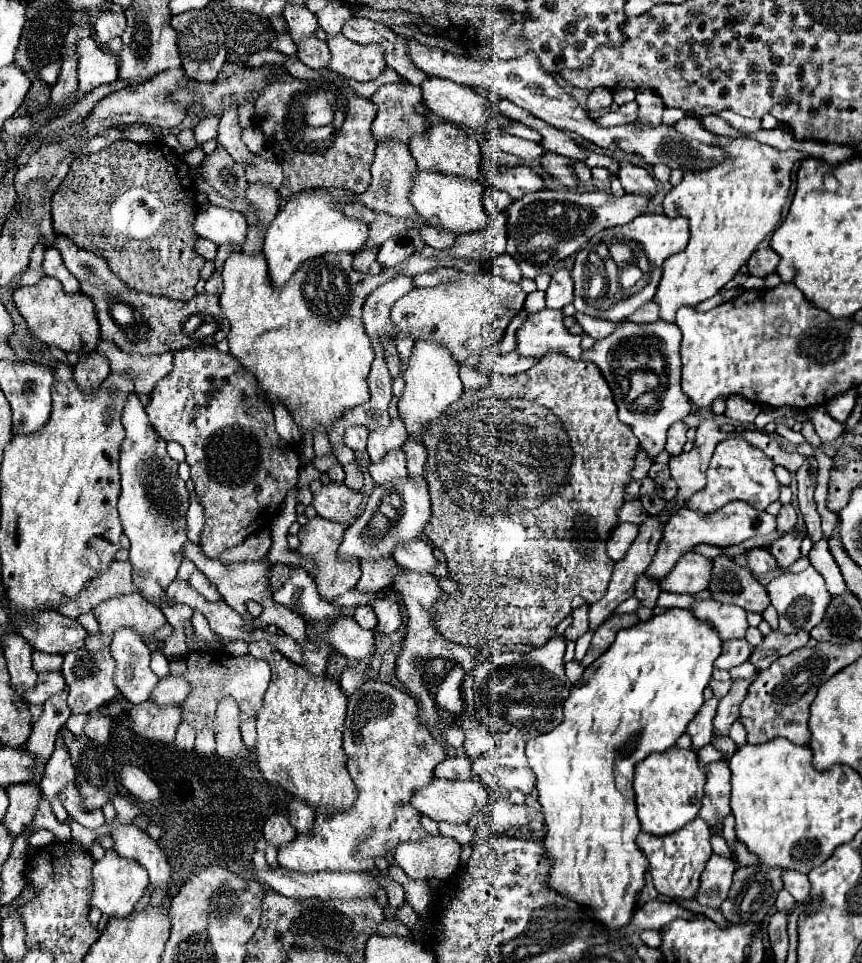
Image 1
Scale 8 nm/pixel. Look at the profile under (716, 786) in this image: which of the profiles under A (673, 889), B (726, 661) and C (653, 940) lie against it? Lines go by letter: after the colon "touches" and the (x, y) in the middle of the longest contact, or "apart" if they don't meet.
A: touches (705, 821)
B: apart
C: apart

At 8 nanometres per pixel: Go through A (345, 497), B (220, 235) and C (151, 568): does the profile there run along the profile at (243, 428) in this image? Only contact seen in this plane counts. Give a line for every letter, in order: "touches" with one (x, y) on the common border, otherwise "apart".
A: apart
B: apart
C: touches (153, 426)

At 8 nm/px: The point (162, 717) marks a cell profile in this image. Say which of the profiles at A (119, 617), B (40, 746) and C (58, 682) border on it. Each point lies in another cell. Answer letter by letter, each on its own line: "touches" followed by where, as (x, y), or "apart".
A: apart
B: apart
C: apart

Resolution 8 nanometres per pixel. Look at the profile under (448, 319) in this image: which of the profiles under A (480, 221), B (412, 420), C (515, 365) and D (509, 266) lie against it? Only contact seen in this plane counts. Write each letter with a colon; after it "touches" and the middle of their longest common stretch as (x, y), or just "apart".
A: apart
B: touches (448, 350)
C: touches (496, 358)
D: touches (505, 279)

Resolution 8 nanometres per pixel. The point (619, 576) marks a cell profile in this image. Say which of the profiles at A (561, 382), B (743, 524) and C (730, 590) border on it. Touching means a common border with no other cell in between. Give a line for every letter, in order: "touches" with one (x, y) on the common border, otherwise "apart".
A: touches (607, 584)
B: touches (657, 548)
C: apart

